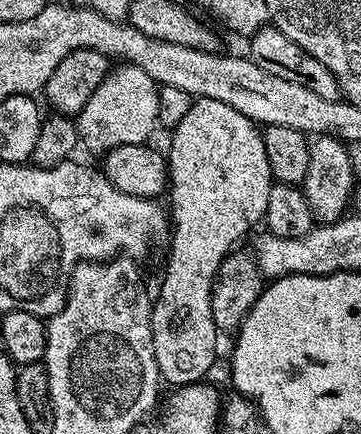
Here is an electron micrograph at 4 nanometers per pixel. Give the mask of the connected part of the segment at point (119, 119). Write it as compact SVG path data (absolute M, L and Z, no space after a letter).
M119 63L96 86L96 94L88 98L76 117L79 141L90 152L105 154L121 144L144 144L159 127L157 104L159 85L140 66Z

